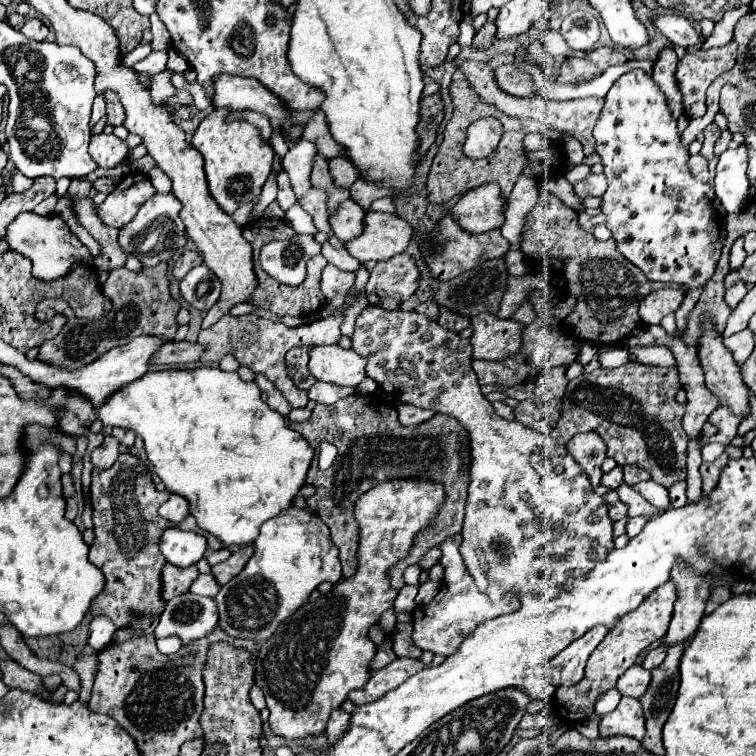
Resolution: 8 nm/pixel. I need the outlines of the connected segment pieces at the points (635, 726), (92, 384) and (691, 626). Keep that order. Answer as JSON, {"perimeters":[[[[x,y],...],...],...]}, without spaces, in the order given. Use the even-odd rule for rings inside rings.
{"perimeters":[[[[623,696],[619,706],[601,718],[599,732],[603,738],[623,734],[641,740],[645,736],[645,718],[639,700]]],[[[137,336],[129,344],[117,346],[113,350],[109,350],[105,356],[101,356],[93,364],[87,364],[87,366],[83,366],[83,368],[75,370],[75,372],[59,370],[59,368],[53,368],[53,366],[45,364],[45,362],[39,362],[39,360],[19,360],[19,370],[25,376],[29,376],[33,382],[45,384],[47,388],[55,388],[55,386],[71,388],[71,390],[87,396],[93,402],[93,406],[99,406],[99,404],[103,404],[111,396],[111,392],[115,392],[117,388],[123,388],[125,384],[141,378],[149,370],[149,366],[151,366],[151,356],[155,356],[155,352],[165,342],[167,340],[163,340],[163,336]]],[[[677,564],[671,570],[671,580],[679,588],[679,598],[675,602],[675,614],[663,642],[665,648],[669,648],[671,644],[689,642],[695,636],[705,612],[705,602],[711,594],[709,580],[691,572],[683,564]]]]}

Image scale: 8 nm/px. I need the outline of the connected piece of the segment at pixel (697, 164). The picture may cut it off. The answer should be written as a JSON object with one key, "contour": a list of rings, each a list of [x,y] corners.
{"contour":[[[697,154],[697,156],[691,156],[689,158],[689,168],[691,168],[691,174],[697,178],[697,180],[703,180],[707,182],[709,180],[709,170],[707,170],[707,160]]]}

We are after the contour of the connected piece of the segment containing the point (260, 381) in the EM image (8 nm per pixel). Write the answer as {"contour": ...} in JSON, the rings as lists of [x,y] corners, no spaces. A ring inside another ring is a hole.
{"contour":[[[255,374],[255,380],[253,380],[253,382],[259,386],[263,402],[267,402],[267,404],[269,404],[273,410],[277,410],[281,416],[287,416],[287,414],[289,414],[291,406],[287,404],[287,400],[283,400],[283,394],[281,394],[265,376]]]}

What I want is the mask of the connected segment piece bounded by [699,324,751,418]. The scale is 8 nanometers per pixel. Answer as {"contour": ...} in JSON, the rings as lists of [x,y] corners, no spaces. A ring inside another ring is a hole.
{"contour":[[[705,324],[705,332],[699,340],[699,362],[705,372],[705,386],[719,400],[719,404],[725,406],[727,410],[731,410],[735,416],[747,418],[751,414],[751,404],[749,404],[751,388],[747,388],[747,384],[743,382],[737,362],[733,360],[731,352],[723,346],[723,338],[713,330],[713,324]]]}

